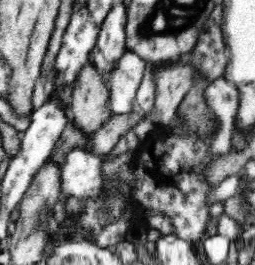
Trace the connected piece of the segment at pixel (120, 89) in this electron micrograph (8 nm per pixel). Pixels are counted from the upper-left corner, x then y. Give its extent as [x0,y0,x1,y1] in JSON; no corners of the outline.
[108,51,146,116]

